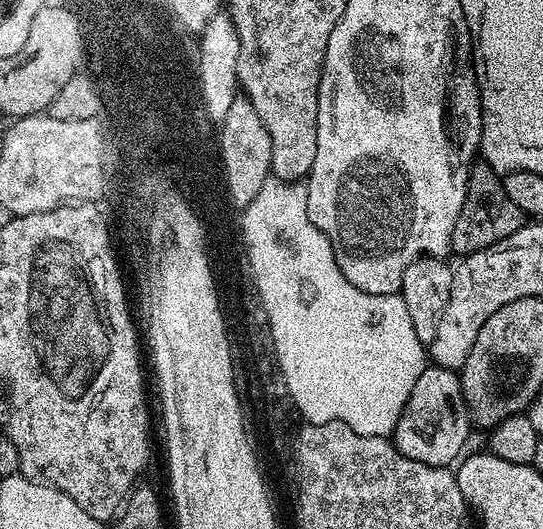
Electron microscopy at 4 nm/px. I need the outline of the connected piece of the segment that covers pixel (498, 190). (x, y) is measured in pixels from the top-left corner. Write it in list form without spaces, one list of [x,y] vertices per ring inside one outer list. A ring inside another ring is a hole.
[[[479,161],[471,169],[471,176],[467,182],[465,205],[457,217],[457,225],[453,229],[451,251],[456,256],[472,255],[521,229],[525,216],[509,197],[505,197],[505,189],[500,175],[489,164]]]

